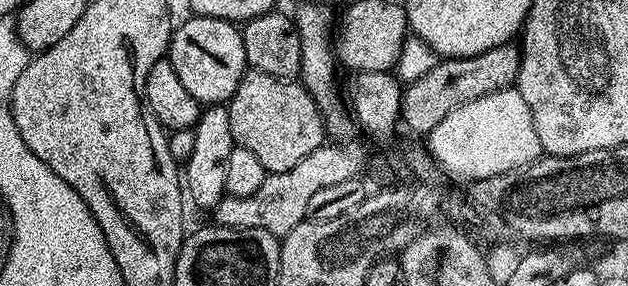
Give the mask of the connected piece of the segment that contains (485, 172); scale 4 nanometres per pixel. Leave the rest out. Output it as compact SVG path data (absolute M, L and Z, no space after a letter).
M516 88L483 95L451 111L451 115L428 134L427 141L428 152L440 168L442 165L457 177L469 177L470 182L524 169L543 153L539 135L535 135L531 107L523 103L523 95L519 95Z

